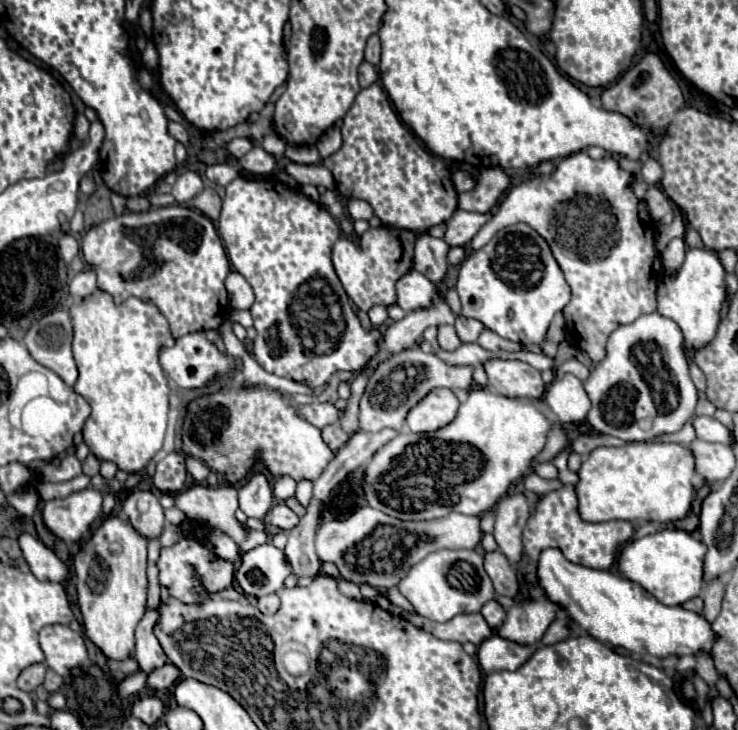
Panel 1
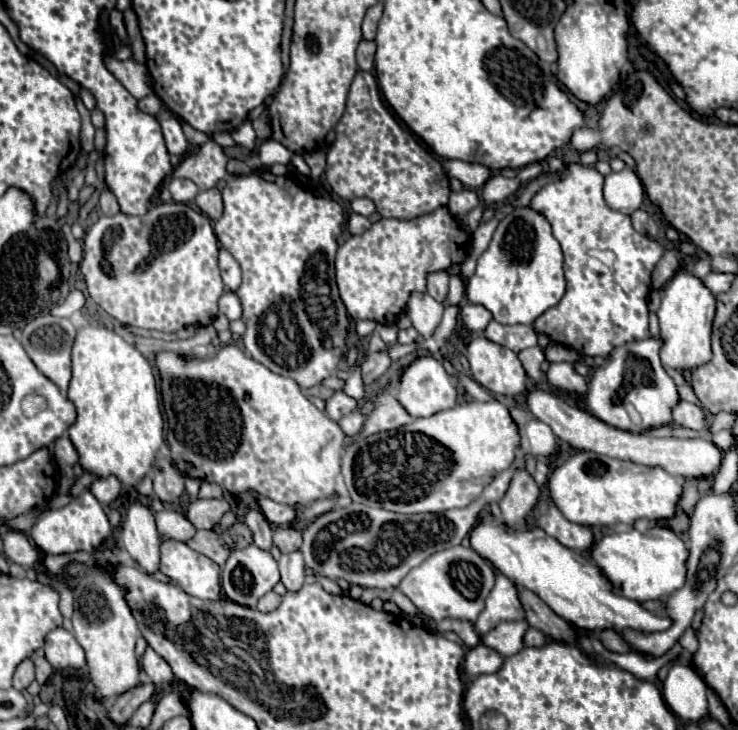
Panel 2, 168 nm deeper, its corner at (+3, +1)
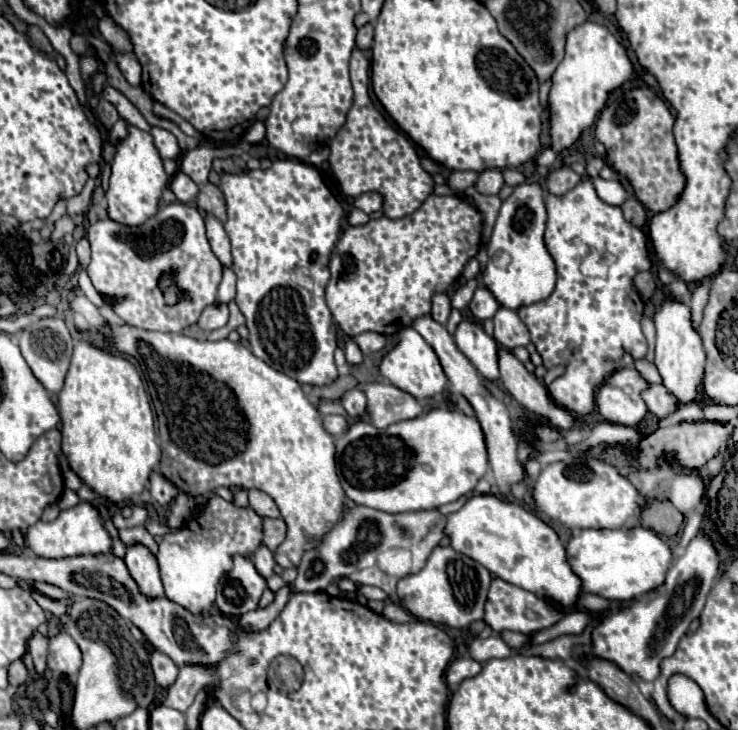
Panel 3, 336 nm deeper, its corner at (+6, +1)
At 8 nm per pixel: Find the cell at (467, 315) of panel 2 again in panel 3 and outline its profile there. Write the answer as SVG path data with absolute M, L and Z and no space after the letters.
M478 284L474 298L470 302L470 312L478 318L478 320L488 320L496 314L496 310L500 308L498 300L492 296L492 292L488 292L488 288L484 288L482 284Z

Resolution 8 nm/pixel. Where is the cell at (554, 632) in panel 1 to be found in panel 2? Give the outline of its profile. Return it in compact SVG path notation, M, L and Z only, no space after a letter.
M529 628L525 634L525 646L543 646L547 642L547 636L539 632L537 628Z

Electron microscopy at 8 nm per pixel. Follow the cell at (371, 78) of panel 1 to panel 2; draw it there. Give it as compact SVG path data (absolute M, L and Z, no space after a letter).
M361 40L359 48L357 48L357 66L359 66L359 70L371 72L373 70L373 56L375 56L375 42Z

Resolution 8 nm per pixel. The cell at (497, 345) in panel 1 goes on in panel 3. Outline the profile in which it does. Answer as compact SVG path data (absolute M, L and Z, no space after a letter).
M500 306L494 314L494 338L500 346L508 350L530 344L530 332L524 326L524 322L518 318L514 310L504 306Z

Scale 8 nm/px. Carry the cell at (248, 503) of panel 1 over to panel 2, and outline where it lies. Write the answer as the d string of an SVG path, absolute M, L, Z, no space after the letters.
M247 508L245 522L253 530L253 536L255 536L253 544L259 546L259 548L263 548L263 550L269 550L271 544L273 544L273 540L271 540L273 530L271 530L271 524L267 522L267 518L261 512L257 512L253 508Z

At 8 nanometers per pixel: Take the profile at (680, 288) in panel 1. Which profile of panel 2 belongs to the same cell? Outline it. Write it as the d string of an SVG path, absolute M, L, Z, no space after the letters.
M679 268L677 274L663 286L657 318L663 336L661 362L665 366L691 370L711 360L711 326L715 318L715 294L687 268Z

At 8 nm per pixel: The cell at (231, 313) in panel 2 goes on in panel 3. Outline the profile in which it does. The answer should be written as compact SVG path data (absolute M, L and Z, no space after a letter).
M224 268L222 282L218 288L218 302L228 304L230 300L234 300L234 294L236 294L236 274L232 268Z

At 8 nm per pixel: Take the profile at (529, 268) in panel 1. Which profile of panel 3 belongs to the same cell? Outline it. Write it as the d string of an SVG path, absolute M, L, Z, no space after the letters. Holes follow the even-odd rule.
M522 182L514 186L510 198L502 202L492 238L488 242L488 266L482 280L484 286L496 296L496 300L510 310L518 310L520 306L528 306L548 298L556 286L556 266L544 246L544 196L544 188L538 182ZM506 258L510 258L508 264Z

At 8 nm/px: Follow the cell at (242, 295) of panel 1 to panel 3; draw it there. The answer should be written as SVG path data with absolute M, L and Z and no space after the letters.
M206 214L204 222L206 222L206 234L208 234L208 242L212 246L212 252L222 262L222 266L232 266L230 240L226 236L224 224L220 220L216 220L216 216L212 216L212 214Z

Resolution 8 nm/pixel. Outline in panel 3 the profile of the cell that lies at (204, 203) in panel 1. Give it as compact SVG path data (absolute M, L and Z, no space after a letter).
M204 184L198 192L198 198L196 198L196 206L202 210L202 212L208 212L208 214L214 214L220 222L226 220L226 204L224 204L224 194L220 192L218 186L214 184Z

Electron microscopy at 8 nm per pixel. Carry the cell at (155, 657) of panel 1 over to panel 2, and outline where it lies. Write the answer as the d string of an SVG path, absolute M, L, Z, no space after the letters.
M147 646L143 658L141 658L141 668L145 672L145 676L155 682L155 684L169 684L173 680L173 672L171 672L171 666L151 648Z

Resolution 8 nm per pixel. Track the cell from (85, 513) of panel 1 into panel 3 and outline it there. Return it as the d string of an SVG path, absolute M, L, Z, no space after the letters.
M80 502L70 510L62 510L60 516L52 522L38 520L26 532L26 546L42 558L66 558L82 554L106 554L112 548L112 538L100 522L96 508L88 502Z

